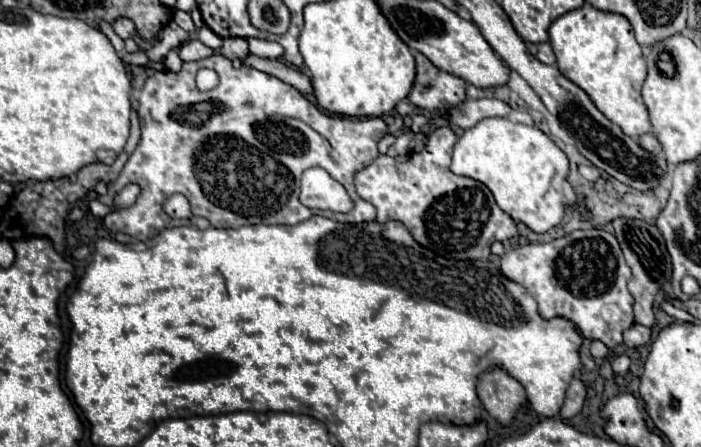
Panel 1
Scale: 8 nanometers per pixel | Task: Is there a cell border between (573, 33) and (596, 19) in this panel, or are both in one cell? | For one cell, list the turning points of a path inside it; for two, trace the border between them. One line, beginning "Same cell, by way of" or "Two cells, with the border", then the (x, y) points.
Same cell, by way of (598, 32)

